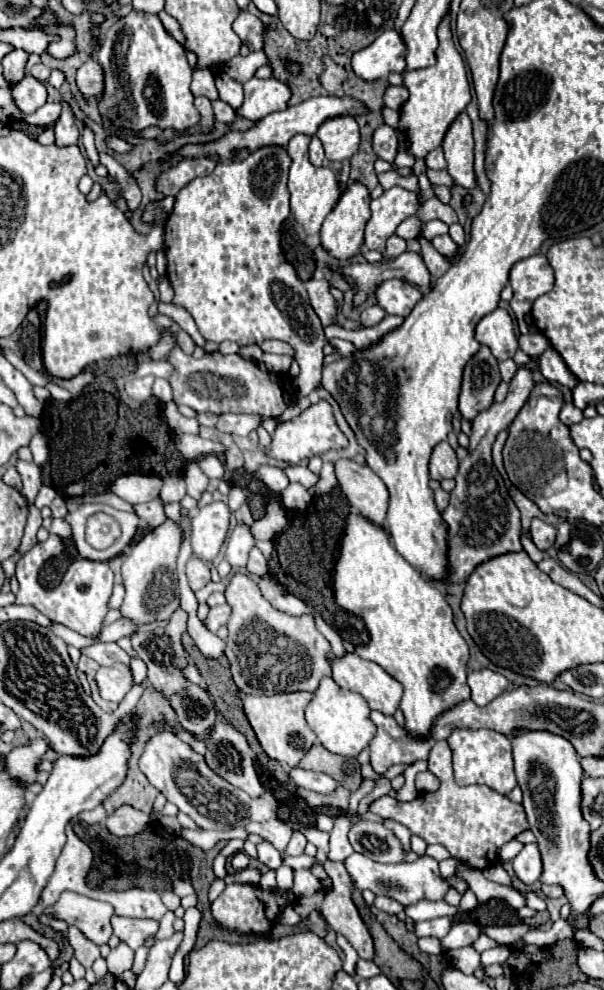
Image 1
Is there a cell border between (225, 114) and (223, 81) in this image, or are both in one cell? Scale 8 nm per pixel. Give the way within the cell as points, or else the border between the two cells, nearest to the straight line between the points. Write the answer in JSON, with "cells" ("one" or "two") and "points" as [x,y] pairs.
{"cells":"two","points":[[219,98],[222,101],[228,103],[228,105],[231,105],[235,110]]}

